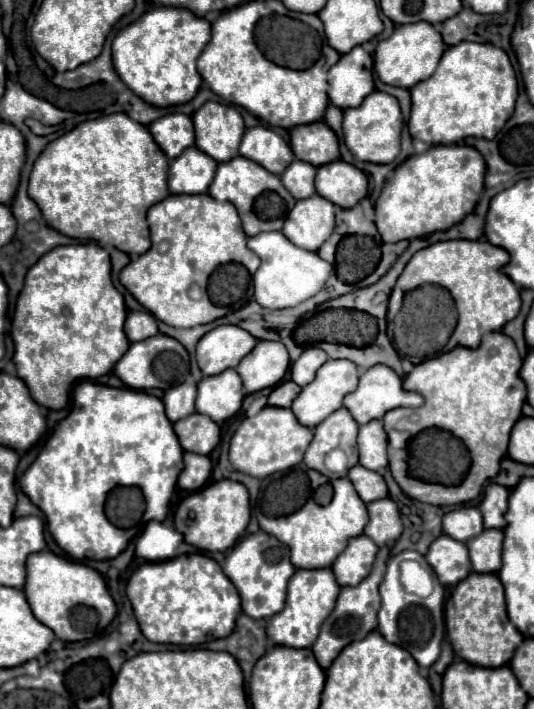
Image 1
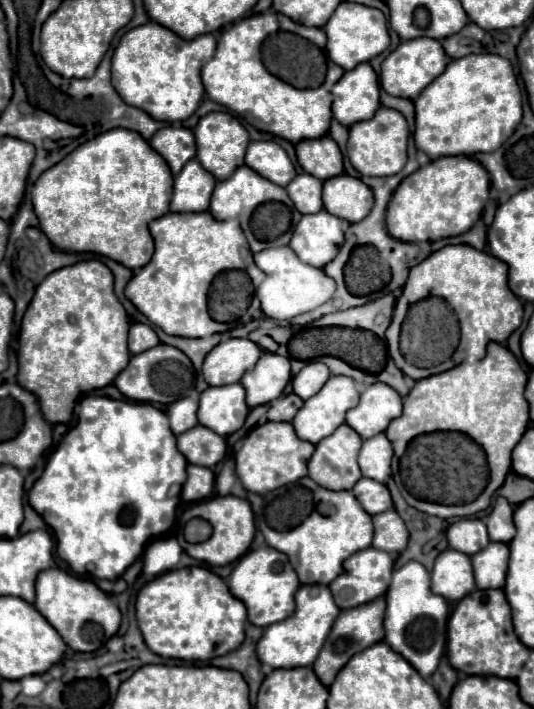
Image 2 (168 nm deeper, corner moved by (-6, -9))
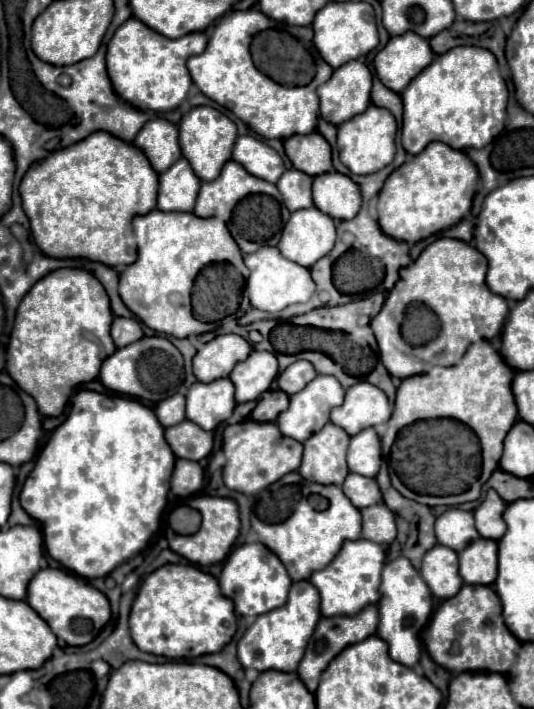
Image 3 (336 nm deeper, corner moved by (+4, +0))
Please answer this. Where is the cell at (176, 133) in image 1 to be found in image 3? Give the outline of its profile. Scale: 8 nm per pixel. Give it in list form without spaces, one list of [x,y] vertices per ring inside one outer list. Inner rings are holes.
[[[165,119],[149,121],[135,137],[133,145],[137,145],[145,157],[149,157],[149,163],[157,173],[163,173],[169,169],[169,165],[173,165],[173,161],[177,161],[177,157],[181,157],[179,131]]]

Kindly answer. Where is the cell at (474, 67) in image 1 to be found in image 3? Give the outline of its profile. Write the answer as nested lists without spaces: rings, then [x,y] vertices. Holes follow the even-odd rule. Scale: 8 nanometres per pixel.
[[[455,47],[439,55],[401,93],[401,145],[411,155],[421,153],[431,141],[441,141],[453,149],[483,149],[503,129],[507,97],[507,85],[491,51],[481,47]]]

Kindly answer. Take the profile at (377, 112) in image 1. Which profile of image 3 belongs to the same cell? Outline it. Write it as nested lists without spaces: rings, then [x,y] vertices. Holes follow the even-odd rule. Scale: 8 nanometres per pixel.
[[[369,105],[369,109],[365,113],[339,125],[339,133],[337,133],[339,159],[353,175],[377,173],[385,165],[389,165],[395,157],[395,135],[397,135],[397,123],[395,123],[395,117],[391,115],[391,111]]]

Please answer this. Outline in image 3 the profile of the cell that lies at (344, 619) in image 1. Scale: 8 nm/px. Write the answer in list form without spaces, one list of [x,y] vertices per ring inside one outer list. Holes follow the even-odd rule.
[[[367,605],[361,613],[353,615],[353,617],[321,617],[321,621],[317,623],[317,629],[313,633],[313,637],[309,639],[305,657],[301,659],[301,665],[297,667],[297,675],[301,677],[301,681],[305,683],[305,687],[315,693],[317,683],[319,683],[319,675],[325,671],[325,667],[329,665],[329,661],[345,647],[359,643],[371,635],[375,635],[377,631],[377,605]]]

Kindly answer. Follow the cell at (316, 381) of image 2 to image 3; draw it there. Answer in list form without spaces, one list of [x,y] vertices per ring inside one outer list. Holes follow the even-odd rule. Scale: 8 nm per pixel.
[[[297,361],[293,365],[289,365],[277,379],[279,383],[279,389],[289,393],[289,395],[295,395],[299,393],[309,381],[313,381],[317,377],[313,365],[309,361]]]

